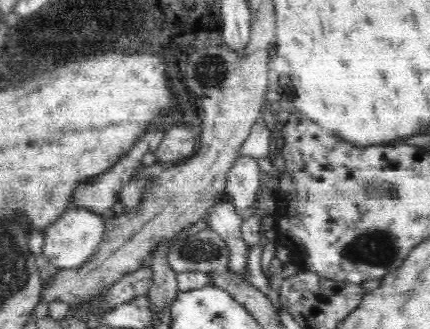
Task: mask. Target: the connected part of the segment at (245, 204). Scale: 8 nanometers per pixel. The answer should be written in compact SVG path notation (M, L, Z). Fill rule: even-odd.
M241 156L227 173L225 197L241 213L247 214L256 201L257 191L261 185L261 167L257 158Z

